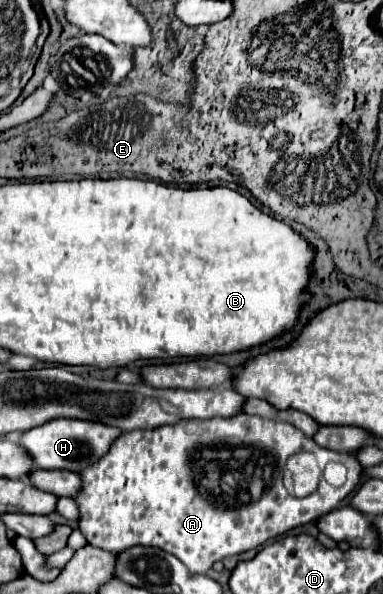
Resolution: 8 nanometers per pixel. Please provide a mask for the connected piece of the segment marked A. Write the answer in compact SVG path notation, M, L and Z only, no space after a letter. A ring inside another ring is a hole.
M246 413L236 419L182 419L182 423L176 423L174 427L166 425L120 435L112 449L98 463L94 463L94 467L80 473L82 495L76 499L80 507L80 531L86 535L88 543L98 549L118 555L136 545L156 547L178 557L190 573L204 575L224 557L256 549L276 535L312 523L330 513L358 487L360 473L362 465L354 455L324 449L286 421L262 419ZM294 451L314 451L322 476L328 464L342 463L348 469L346 483L332 487L322 481L314 495L294 499L282 485L282 467Z

